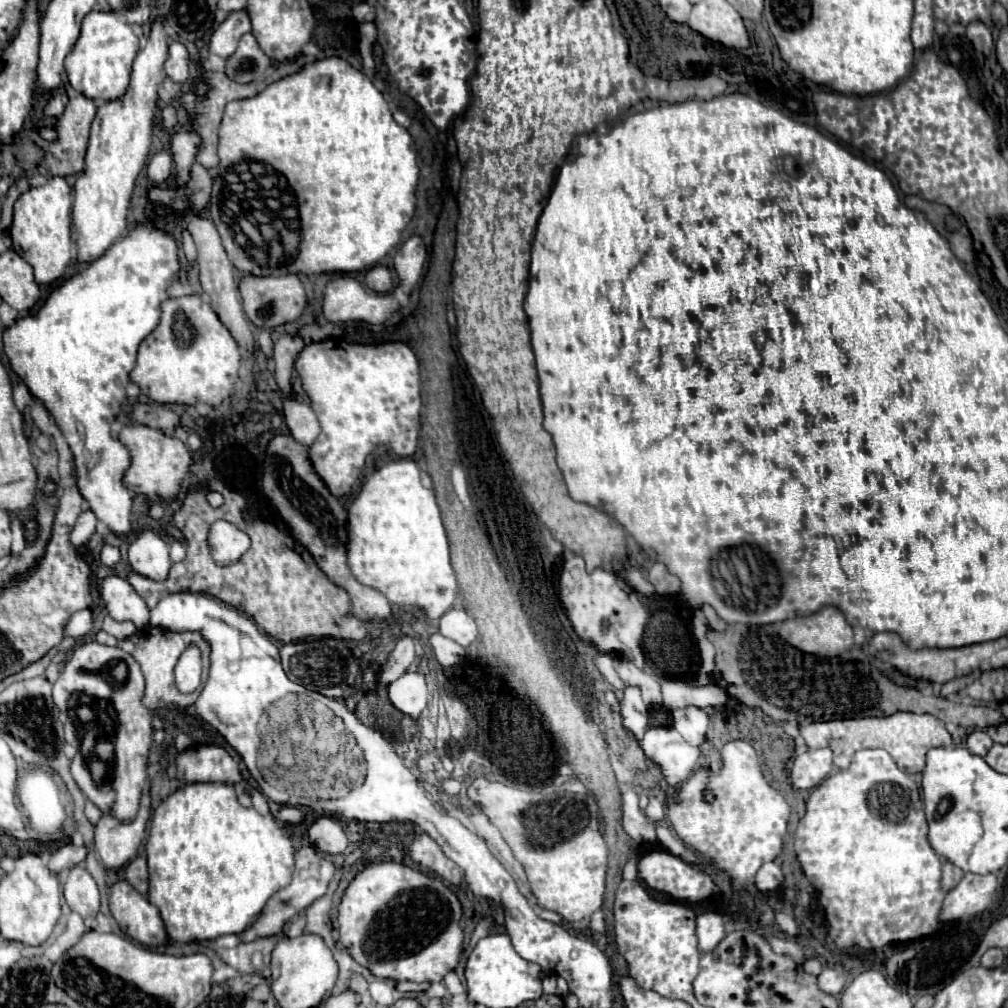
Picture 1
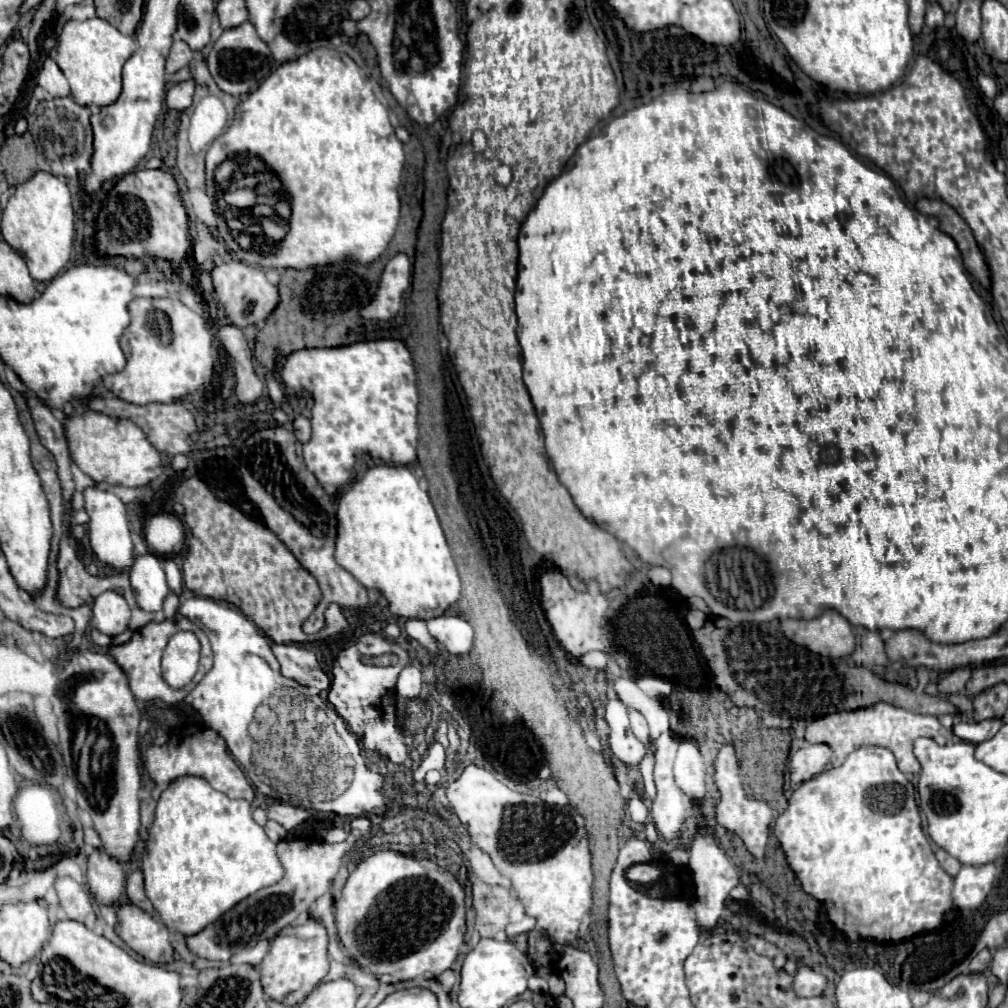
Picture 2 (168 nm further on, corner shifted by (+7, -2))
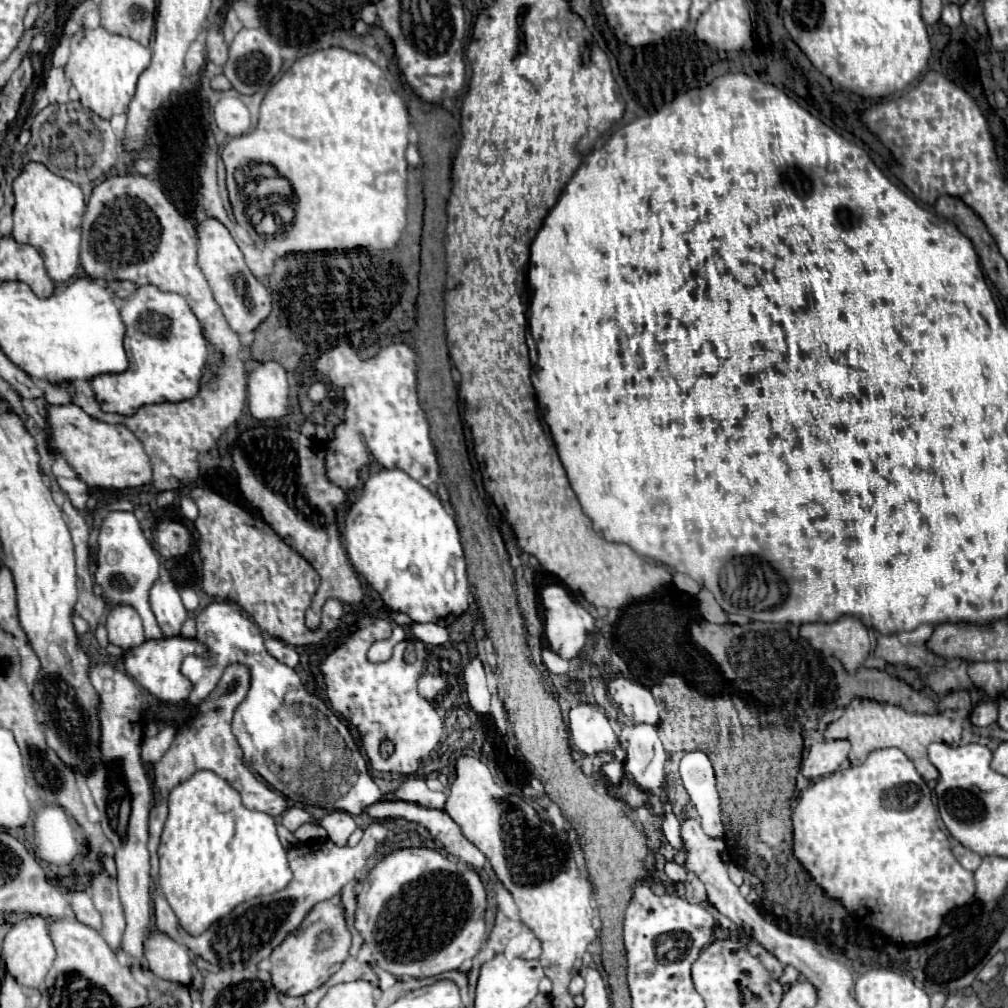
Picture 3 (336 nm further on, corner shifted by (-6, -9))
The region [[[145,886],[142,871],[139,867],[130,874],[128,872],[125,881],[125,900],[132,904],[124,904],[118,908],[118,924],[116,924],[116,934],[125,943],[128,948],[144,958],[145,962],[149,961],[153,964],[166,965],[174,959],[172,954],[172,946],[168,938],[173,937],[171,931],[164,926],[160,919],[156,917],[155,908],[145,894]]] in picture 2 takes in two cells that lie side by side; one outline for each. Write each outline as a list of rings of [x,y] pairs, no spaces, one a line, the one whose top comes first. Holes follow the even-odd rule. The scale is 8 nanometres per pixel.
[[[139,867],[130,874],[128,872],[125,881],[125,900],[130,901],[134,906],[141,908],[149,916],[156,916],[153,904],[145,894],[145,886],[142,871]]]
[[[134,904],[118,908],[116,934],[128,948],[144,958],[145,962],[166,965],[174,959],[168,938],[171,931],[156,916],[149,916]]]

